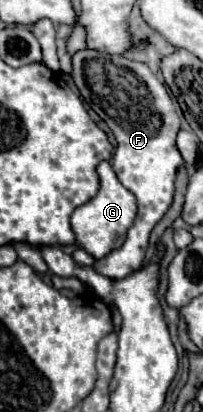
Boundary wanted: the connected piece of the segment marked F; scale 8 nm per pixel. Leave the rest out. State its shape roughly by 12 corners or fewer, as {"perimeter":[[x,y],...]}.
{"perimeter":[[73,54],[85,104],[117,138],[113,170],[135,194],[123,246],[95,262],[121,280],[185,166],[165,84],[141,62]]}

